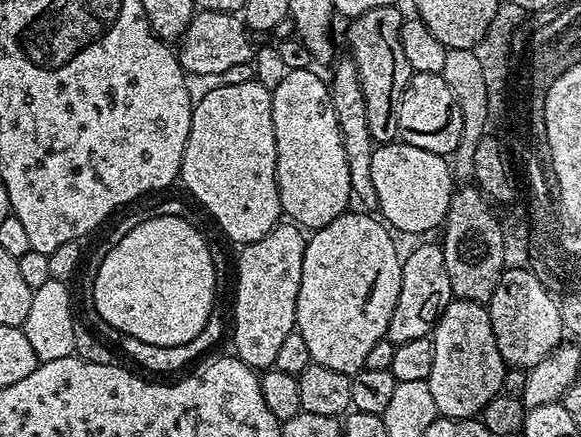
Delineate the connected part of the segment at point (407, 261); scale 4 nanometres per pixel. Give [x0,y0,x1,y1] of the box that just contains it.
[386,244,455,346]

